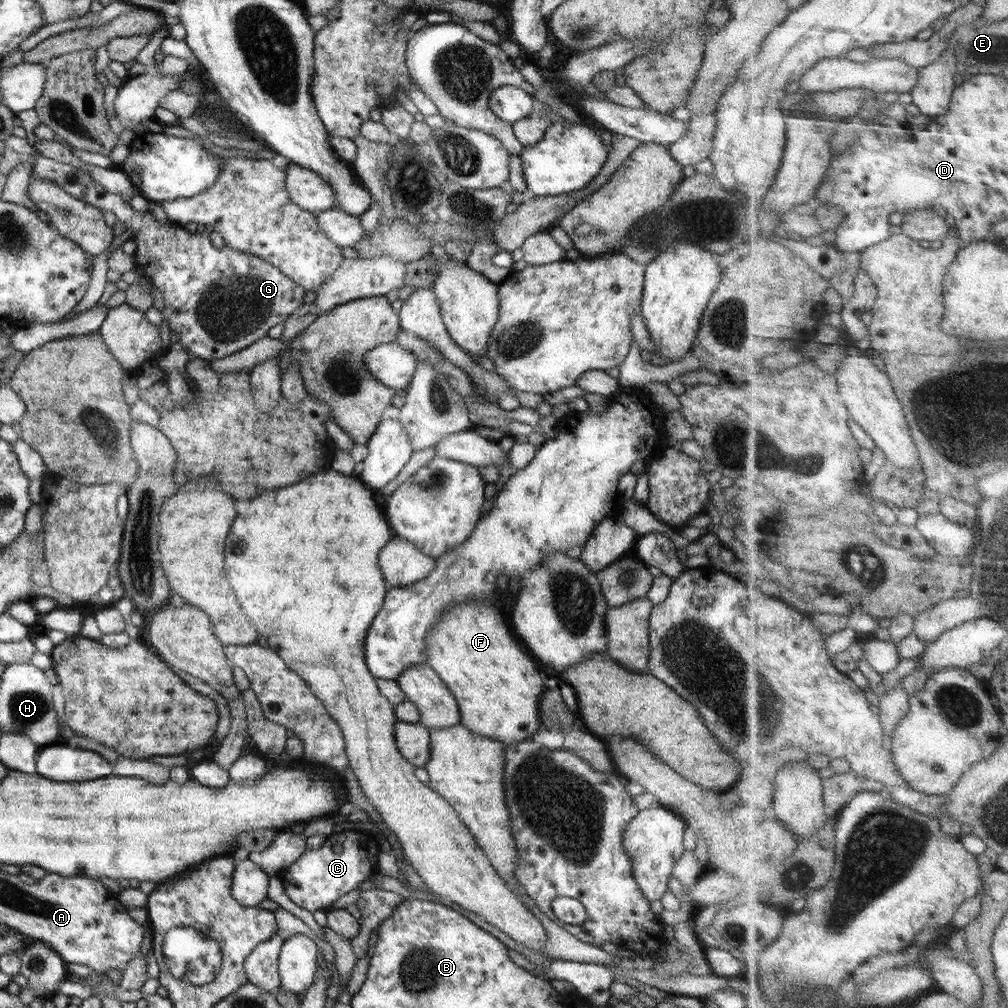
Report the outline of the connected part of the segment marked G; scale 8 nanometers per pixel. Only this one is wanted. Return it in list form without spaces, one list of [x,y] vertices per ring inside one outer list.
[[[36,154],[24,156],[18,163],[30,163],[32,175],[57,182],[70,196],[84,200],[92,207],[113,212],[127,229],[134,230],[131,238],[136,243],[133,254],[136,267],[164,293],[165,309],[161,312],[168,320],[171,332],[178,332],[178,343],[194,358],[211,361],[234,354],[268,336],[269,328],[283,324],[303,305],[306,289],[262,258],[227,246],[216,249],[208,239],[208,230],[190,233],[184,226],[171,221],[158,223],[151,211],[134,211],[128,202],[108,192],[88,173],[58,162],[56,157]]]

